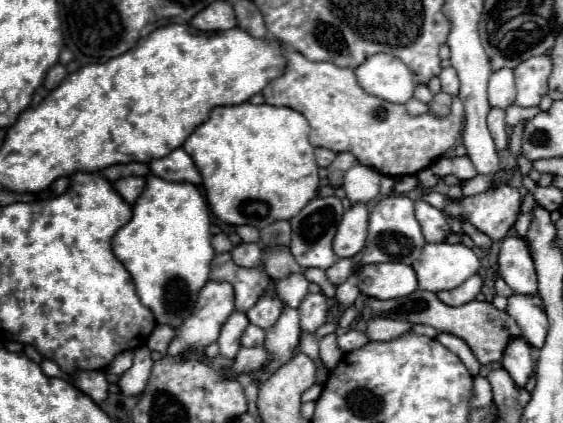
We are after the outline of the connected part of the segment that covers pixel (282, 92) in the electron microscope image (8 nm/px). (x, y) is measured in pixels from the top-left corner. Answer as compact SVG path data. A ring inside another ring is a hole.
M285 50L285 70L263 88L265 102L299 110L309 126L309 142L333 152L351 152L359 164L375 168L385 176L415 174L435 158L445 156L463 130L463 102L453 98L451 114L437 118L433 114L409 116L405 106L385 102L361 90L351 68L339 68L331 62L311 62L303 54Z

